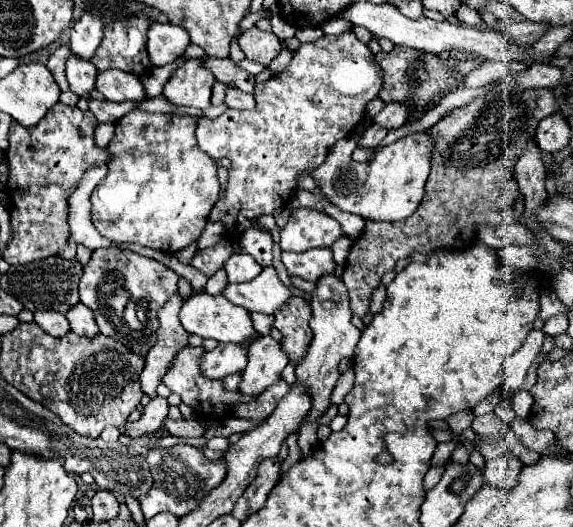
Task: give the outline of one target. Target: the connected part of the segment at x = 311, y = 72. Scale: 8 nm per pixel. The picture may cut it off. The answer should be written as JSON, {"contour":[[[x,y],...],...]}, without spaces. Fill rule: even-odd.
{"contour":[[[353,31],[341,33],[341,35],[323,35],[321,39],[313,43],[303,43],[297,51],[289,67],[255,85],[255,111],[239,111],[239,109],[227,109],[217,119],[199,119],[197,121],[197,141],[199,147],[215,159],[227,157],[231,161],[231,167],[227,169],[229,181],[227,189],[221,191],[221,199],[215,203],[213,213],[209,215],[209,221],[219,221],[227,227],[229,237],[239,237],[241,231],[247,231],[251,227],[261,227],[255,219],[267,213],[273,213],[275,209],[283,207],[291,191],[297,187],[299,173],[311,173],[317,169],[329,149],[343,137],[351,135],[351,131],[357,127],[357,123],[365,115],[365,107],[371,99],[377,97],[381,91],[383,75],[381,67],[375,65],[373,53],[367,45],[363,45]]]}

